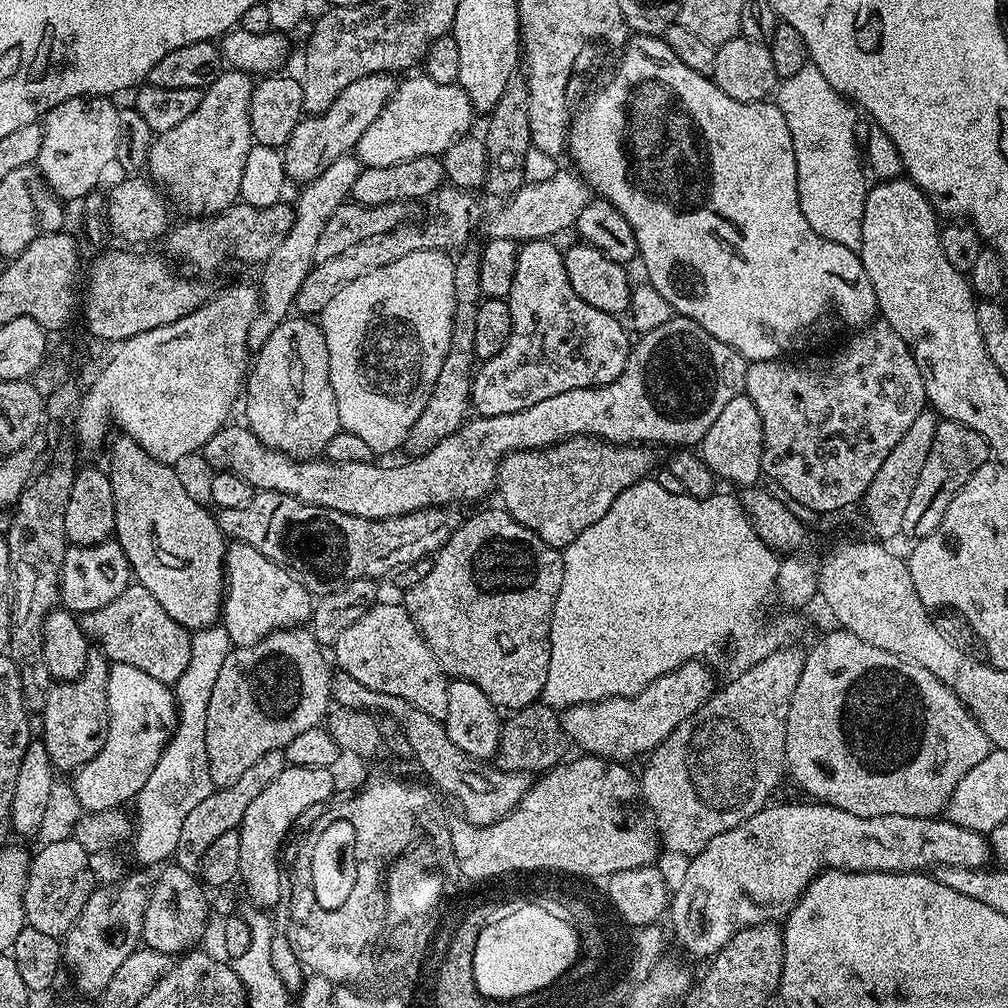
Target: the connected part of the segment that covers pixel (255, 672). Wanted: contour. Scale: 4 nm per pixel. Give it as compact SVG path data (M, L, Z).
M289 626L271 632L254 646L233 647L215 679L206 713L206 758L216 788L238 782L238 777L262 754L283 750L302 730L317 727L330 711L330 671L322 646L304 626Z

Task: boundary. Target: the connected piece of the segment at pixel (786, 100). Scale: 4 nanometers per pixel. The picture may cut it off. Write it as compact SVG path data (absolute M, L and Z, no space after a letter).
M811 62L802 66L798 74L779 81L774 102L782 110L786 126L790 126L798 178L798 202L802 206L802 214L806 214L806 222L810 222L822 238L830 238L830 242L838 242L853 250L859 249L870 180L862 167L861 153L860 156L856 153L853 105L847 96L834 90L834 86L822 78L822 70Z

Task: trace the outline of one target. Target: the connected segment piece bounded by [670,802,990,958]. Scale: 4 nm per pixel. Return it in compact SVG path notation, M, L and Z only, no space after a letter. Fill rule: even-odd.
M807 802L808 804L776 804L769 803L758 814L746 818L734 830L726 830L726 834L718 834L710 838L710 842L701 852L687 861L688 869L684 872L684 877L680 880L680 885L675 885L674 891L670 896L670 917L672 924L676 927L676 940L688 952L693 952L696 956L711 958L716 953L722 951L726 942L734 934L738 934L749 924L766 924L779 921L787 917L796 905L804 891L808 889L808 883L815 876L819 876L825 870L842 870L843 872L919 872L921 870L935 870L942 866L962 866L963 868L982 868L990 860L990 844L986 839L985 833L966 830L966 826L958 826L950 822L947 818L937 818L935 816L903 816L902 814L886 814L885 816L875 816L874 818L862 818L858 814L850 814L841 808L835 808L829 804L819 802Z

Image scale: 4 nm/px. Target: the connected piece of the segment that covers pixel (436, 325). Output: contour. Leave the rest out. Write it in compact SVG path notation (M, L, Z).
M430 251L406 254L404 258L398 258L396 262L390 262L388 266L378 266L362 274L362 278L354 278L350 286L345 286L334 299L326 302L326 306L318 314L318 323L326 338L326 350L330 354L330 386L334 386L334 402L338 406L341 429L354 434L357 438L363 438L374 454L399 449L408 437L410 426L414 426L418 414L422 414L422 406L426 406L426 398L434 386L434 378L438 378L438 369L442 367L442 358L446 358L446 350L450 350L450 330L453 322L454 260L447 252Z

